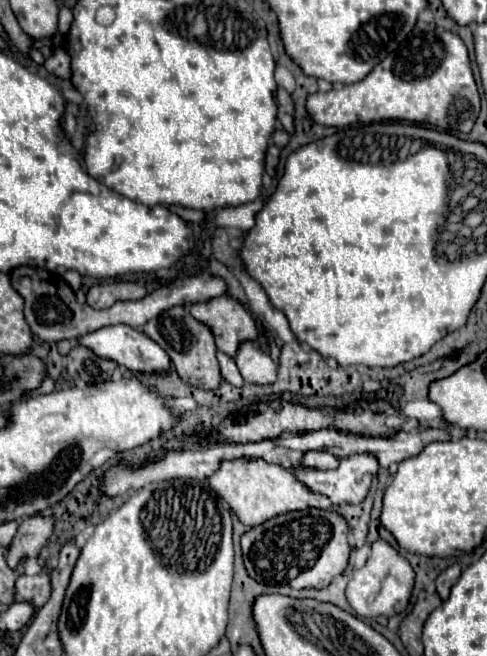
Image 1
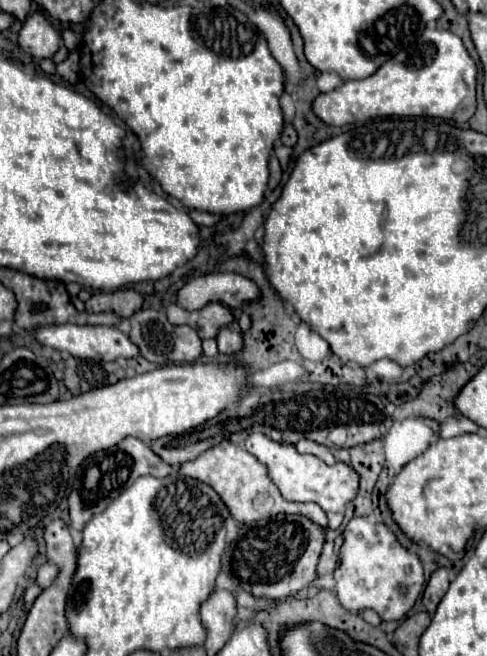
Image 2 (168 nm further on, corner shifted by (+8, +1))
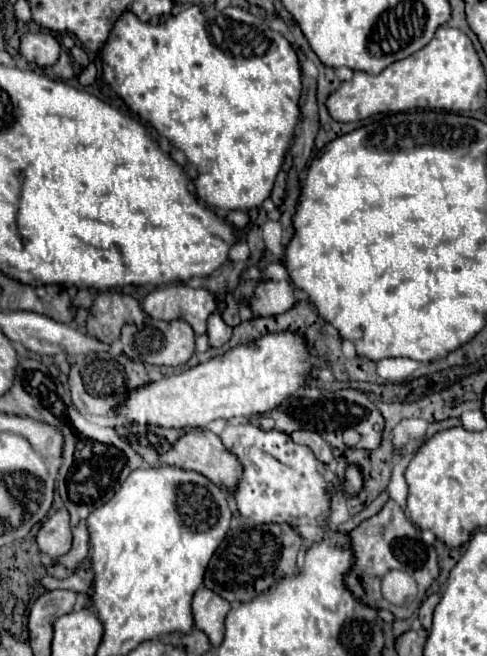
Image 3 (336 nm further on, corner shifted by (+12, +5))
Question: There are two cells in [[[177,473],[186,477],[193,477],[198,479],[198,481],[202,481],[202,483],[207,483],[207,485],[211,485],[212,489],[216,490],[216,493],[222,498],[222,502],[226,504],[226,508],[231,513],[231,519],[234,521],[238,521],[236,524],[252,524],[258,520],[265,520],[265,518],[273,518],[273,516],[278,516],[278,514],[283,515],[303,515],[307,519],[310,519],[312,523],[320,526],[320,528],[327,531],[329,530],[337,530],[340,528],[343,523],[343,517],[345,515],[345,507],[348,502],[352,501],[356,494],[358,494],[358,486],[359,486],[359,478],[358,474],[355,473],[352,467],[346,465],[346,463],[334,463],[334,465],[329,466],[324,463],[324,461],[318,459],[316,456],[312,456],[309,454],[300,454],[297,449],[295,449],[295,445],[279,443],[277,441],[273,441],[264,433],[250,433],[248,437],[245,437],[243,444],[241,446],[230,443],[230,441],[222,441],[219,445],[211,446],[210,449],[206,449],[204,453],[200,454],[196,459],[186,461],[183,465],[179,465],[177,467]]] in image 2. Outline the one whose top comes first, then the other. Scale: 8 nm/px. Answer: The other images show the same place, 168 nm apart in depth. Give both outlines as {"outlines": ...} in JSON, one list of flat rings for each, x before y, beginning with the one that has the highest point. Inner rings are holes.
{"outlines":[[[250,433,243,441,243,449,256,457,266,468,268,477,286,501,315,503,327,515,328,529,337,530,343,523,345,507,358,494,359,478,346,463,329,466,316,456,300,454,295,445,273,441,264,433]],[[222,441,219,445,211,446,196,459,186,461,177,467,177,473,186,477,193,477,211,485,212,489,222,498,226,508,231,513,231,519,238,521,236,524,252,524,265,518,273,518,278,514,303,515,312,523,327,531,327,515,315,503,301,503,286,501,278,488,272,483,264,465,256,457,248,453,243,446,235,445,230,441]]]}

